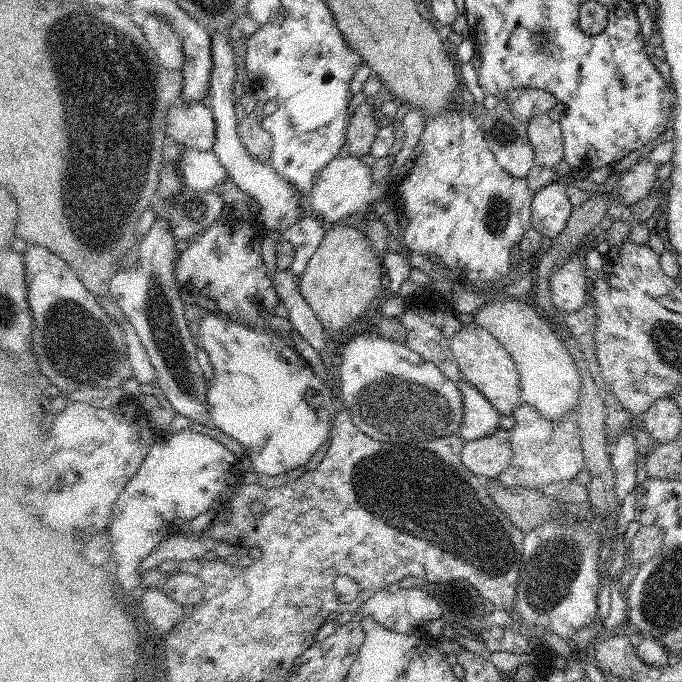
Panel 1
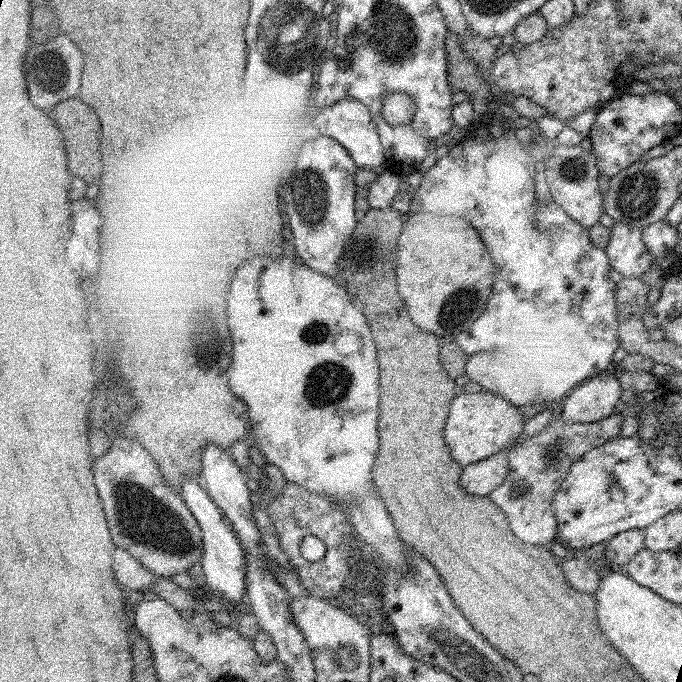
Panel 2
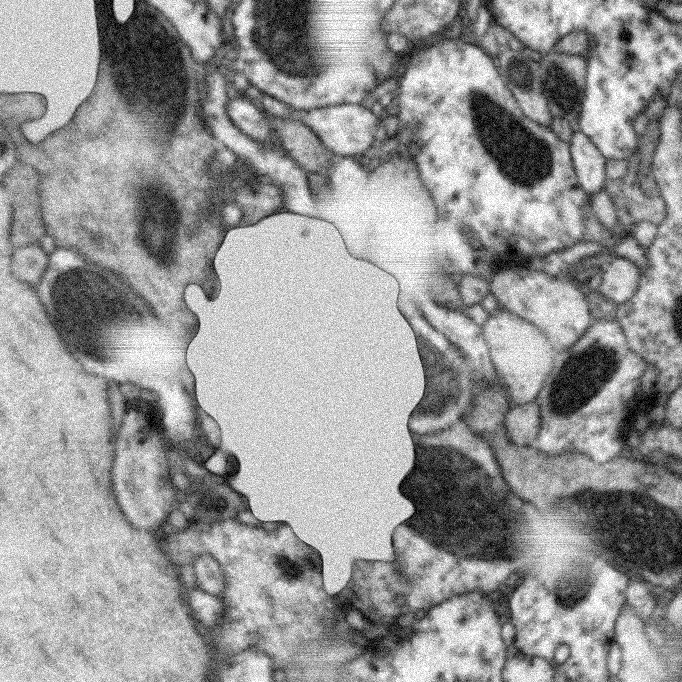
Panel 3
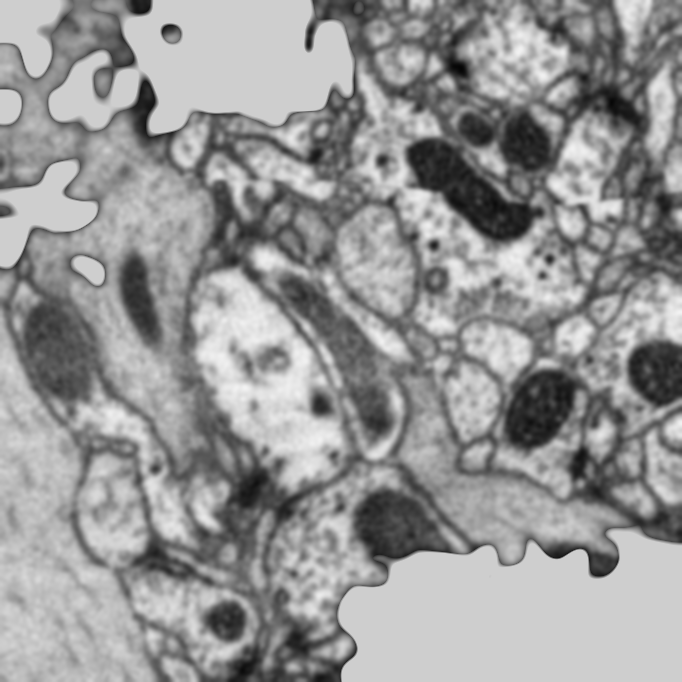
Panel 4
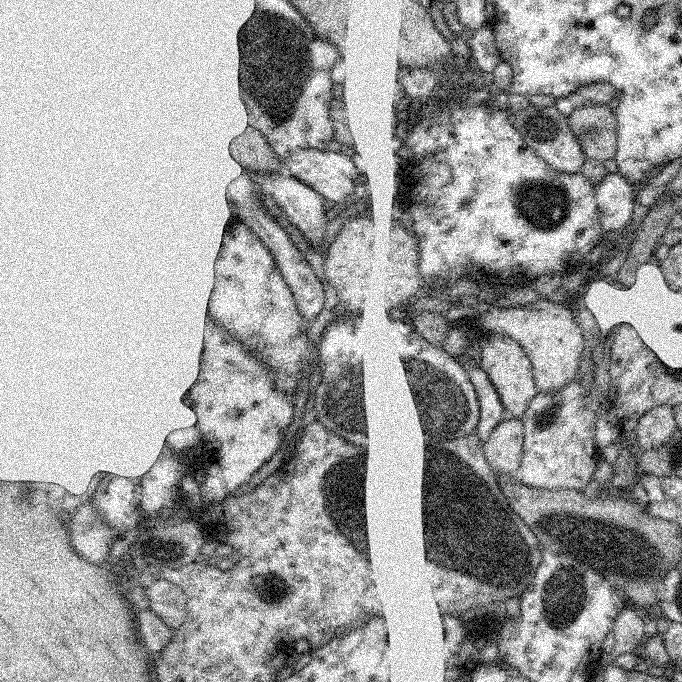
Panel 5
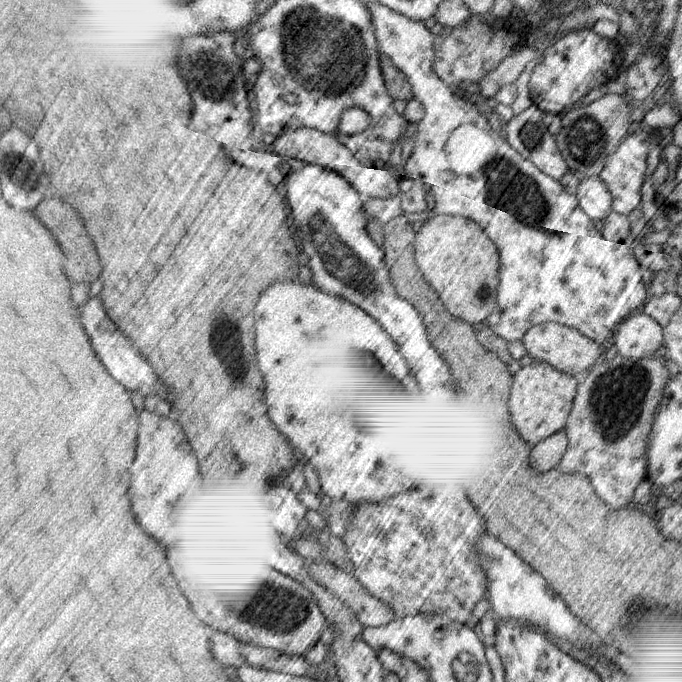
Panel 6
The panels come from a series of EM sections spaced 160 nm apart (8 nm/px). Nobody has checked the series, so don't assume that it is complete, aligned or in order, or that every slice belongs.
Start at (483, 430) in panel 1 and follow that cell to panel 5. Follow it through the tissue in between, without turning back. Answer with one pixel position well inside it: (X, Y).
(493, 412)

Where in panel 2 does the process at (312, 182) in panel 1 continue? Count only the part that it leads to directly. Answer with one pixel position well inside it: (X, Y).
(407, 51)

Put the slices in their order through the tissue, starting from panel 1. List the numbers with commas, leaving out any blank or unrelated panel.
1, 5, 3, 4, 6, 2

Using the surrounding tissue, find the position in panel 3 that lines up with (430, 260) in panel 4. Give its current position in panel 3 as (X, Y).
(458, 204)

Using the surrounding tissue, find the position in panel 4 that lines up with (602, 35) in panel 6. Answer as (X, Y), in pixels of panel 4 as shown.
(540, 30)

